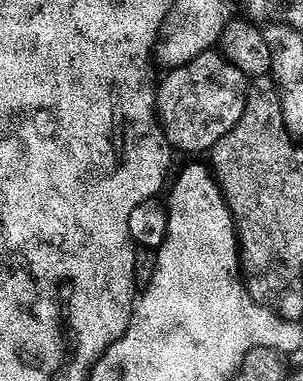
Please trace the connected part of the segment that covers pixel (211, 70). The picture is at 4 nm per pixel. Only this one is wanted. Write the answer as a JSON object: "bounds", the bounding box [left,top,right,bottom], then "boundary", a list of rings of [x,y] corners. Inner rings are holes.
{"bounds":[156,52,244,155],"boundary":[[[219,52],[200,53],[181,65],[173,65],[156,85],[156,120],[165,142],[188,155],[200,155],[236,125],[244,110],[241,94],[236,94],[232,81],[241,80],[241,73],[232,68]]]}

